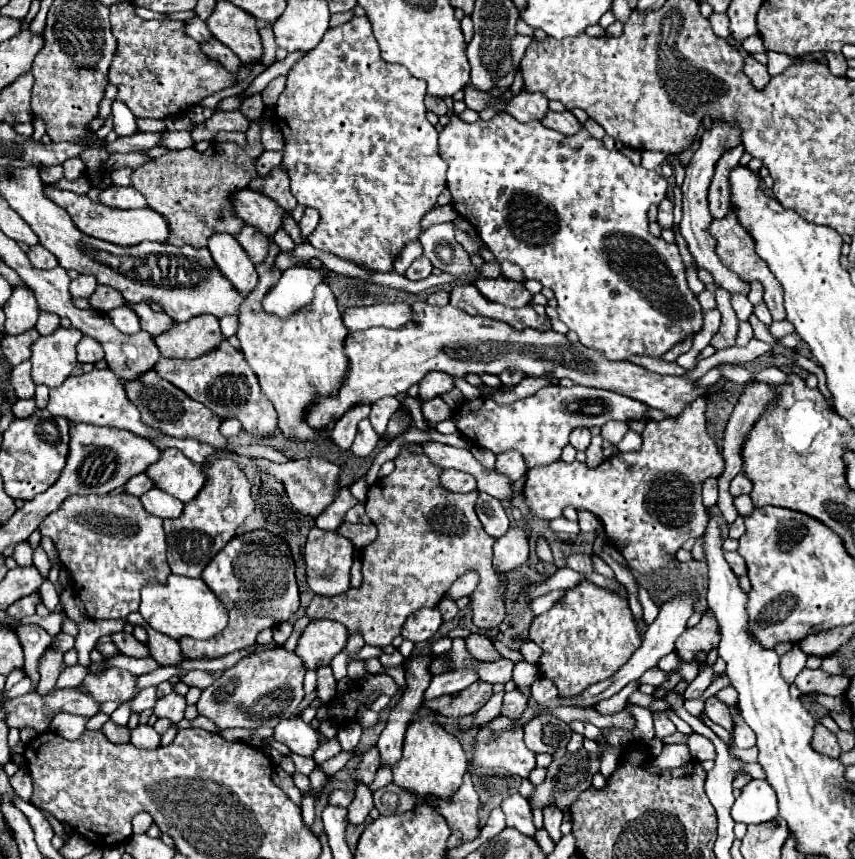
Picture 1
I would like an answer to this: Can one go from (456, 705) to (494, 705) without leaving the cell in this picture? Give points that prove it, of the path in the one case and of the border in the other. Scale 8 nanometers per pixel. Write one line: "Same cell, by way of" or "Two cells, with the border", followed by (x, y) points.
Two cells, with the border (460, 717), (478, 712), (494, 694)

